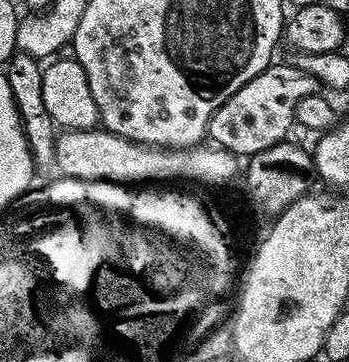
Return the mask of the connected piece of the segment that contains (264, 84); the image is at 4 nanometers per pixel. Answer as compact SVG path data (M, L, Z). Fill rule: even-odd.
M272 63L265 71L261 71L245 87L241 87L209 119L207 137L218 148L226 153L235 154L236 158L248 159L257 155L258 152L273 148L284 140L290 125L296 124L295 108L301 99L309 95L319 93L321 86L319 80L309 71L301 71L294 63L278 65ZM283 137L283 138L282 138Z

